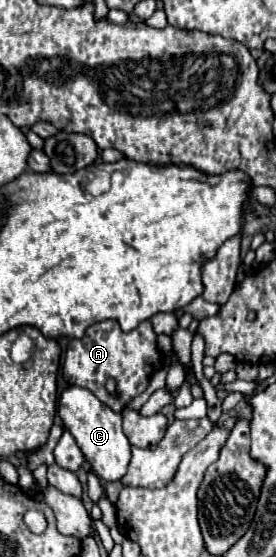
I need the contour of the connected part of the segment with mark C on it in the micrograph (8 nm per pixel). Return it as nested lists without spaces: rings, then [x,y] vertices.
[[[67,387],[59,399],[59,415],[67,431],[75,437],[85,459],[91,463],[93,471],[105,481],[121,481],[131,461],[131,443],[121,429],[121,413],[113,413],[87,389]]]

